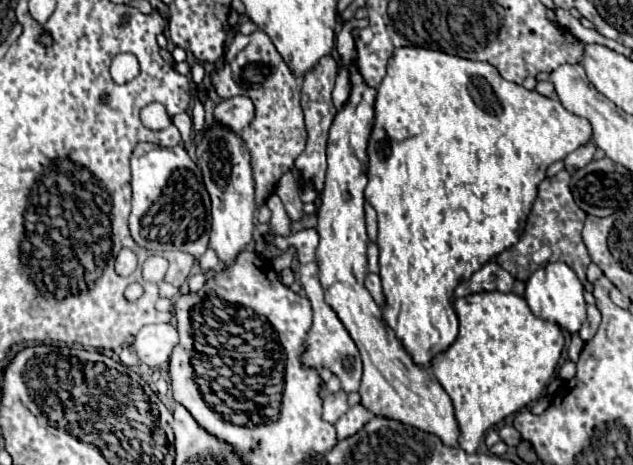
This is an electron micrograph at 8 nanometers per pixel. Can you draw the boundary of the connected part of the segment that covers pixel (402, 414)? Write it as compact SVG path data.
M349 63L351 93L345 105L337 111L327 139L327 179L321 193L319 207L319 279L325 289L325 301L339 315L341 323L349 331L351 339L359 347L363 359L363 379L361 379L361 403L375 415L397 419L421 431L433 433L443 439L445 445L457 445L459 427L453 413L453 403L439 381L429 375L425 367L419 367L399 337L383 319L381 307L373 301L365 289L367 277L367 233L363 215L363 189L367 185L367 143L375 119L375 95L377 91L369 87L355 63Z

